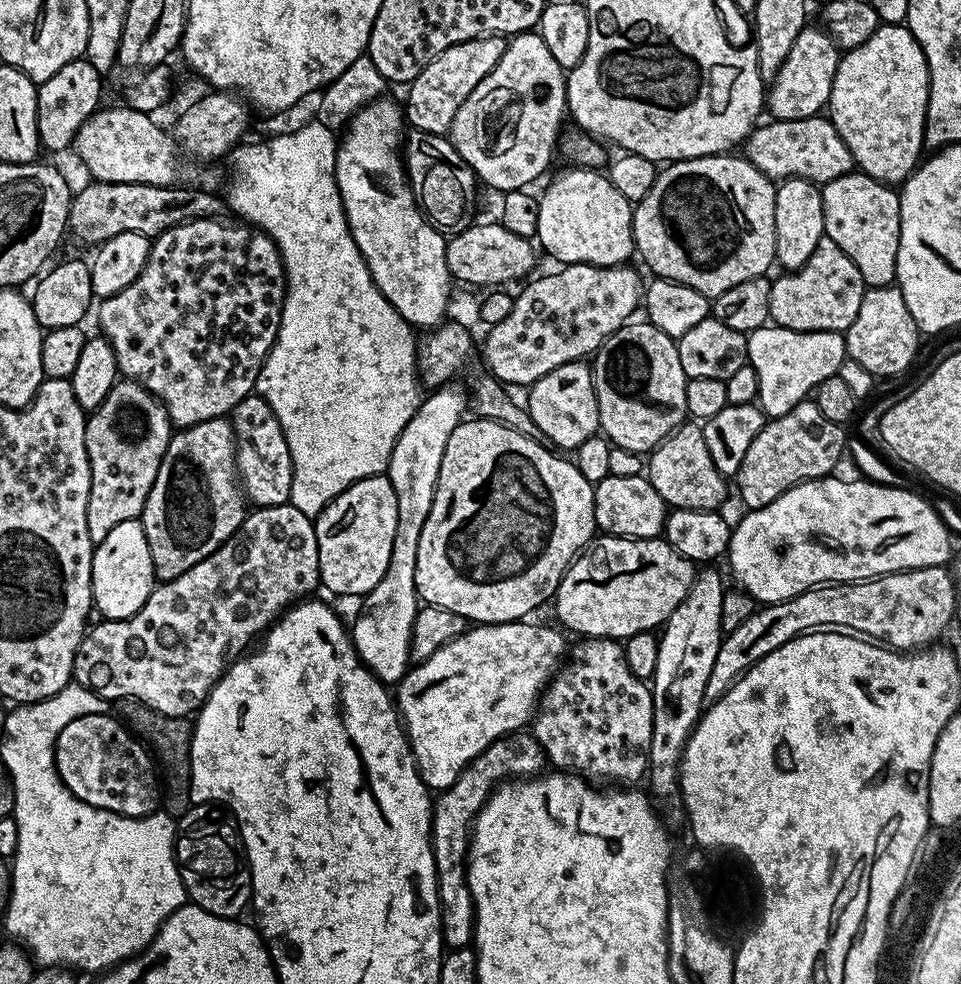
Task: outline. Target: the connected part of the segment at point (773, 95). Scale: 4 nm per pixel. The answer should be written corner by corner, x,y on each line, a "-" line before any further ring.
806,26
794,38
790,52
782,62
777,76
766,88
766,108
772,120
797,120
821,115
828,107
834,86
834,74
840,65
841,49
823,27

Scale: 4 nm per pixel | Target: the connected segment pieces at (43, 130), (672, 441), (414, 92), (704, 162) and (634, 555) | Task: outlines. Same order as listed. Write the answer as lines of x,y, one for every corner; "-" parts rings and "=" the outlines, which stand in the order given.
81,58
74,62
66,62
54,78
46,78
46,82
36,89
38,98
38,132
40,143
45,149
60,152
63,148
71,149
76,142
78,130
101,107
100,80
102,74
91,65
89,60
=
685,422
680,425
676,431
670,433
667,440
663,440
657,448
653,448
646,460
646,475
654,490
662,494
664,503
669,509
685,508
686,510
706,510
707,512
719,509
720,503
724,500
728,488
730,492
729,481
714,466
714,458
710,458
710,450
706,450
706,438
704,437
703,427
696,422
=
493,34
455,44
450,46
450,50
442,50
442,54
438,54
438,58
434,58
434,62
430,62
430,66
426,66
426,70
422,70
422,74
418,74
418,78
407,85
407,123
418,132
429,132
435,136
447,133
452,127
456,112
471,91
498,66
505,45
505,37
=
721,154
719,156
699,156
693,160
677,160
675,162
669,163
668,168
659,173
654,182
654,186
650,186
650,194
646,194
646,198
642,198
642,202
638,205
635,205
633,214
632,214
632,237
636,243
636,252
638,256
641,256
642,259
648,263
648,268
652,271
652,274
655,274
659,279
662,280
673,280
674,282
682,282
686,286
694,286
694,290
698,290
702,293
703,296
709,298
715,298
726,294
726,290
730,290
730,286
738,286
738,282
746,282
750,278
758,278
759,276
765,275
769,270
768,267
773,267
776,264
776,235
774,234
774,198
776,197
777,185
773,181
769,180
766,174
762,174
758,169
750,163
743,155
737,154
737,156
732,156
736,154
=
600,534
566,570
554,597
556,616
569,633
577,632
577,637
624,642
639,632
651,632
667,624
670,614
674,614
682,598
686,598
697,571
697,565
693,561
678,554
678,550
671,548
663,538
631,540
625,536

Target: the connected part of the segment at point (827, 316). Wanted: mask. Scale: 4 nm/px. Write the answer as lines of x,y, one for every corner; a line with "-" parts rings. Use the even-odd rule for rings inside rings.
829,236
818,242
814,254
796,272
784,272
772,280
770,290
771,323
778,328
795,332
839,332
847,333
858,318
858,306
866,291
866,282
858,274
858,266
842,254
842,250

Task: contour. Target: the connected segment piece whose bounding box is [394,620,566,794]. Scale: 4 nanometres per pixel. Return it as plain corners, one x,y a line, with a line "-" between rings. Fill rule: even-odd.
515,620
505,624
476,624
469,627
460,636
435,650
430,658
409,667
400,683
395,685
394,699
404,731
408,733
408,744
416,759
416,768
422,782
433,793
439,794
454,786
464,767
478,758
486,746
503,736
519,733
535,717
538,701
548,681
565,659
565,633
559,627
547,628
544,624
528,623
532,622

